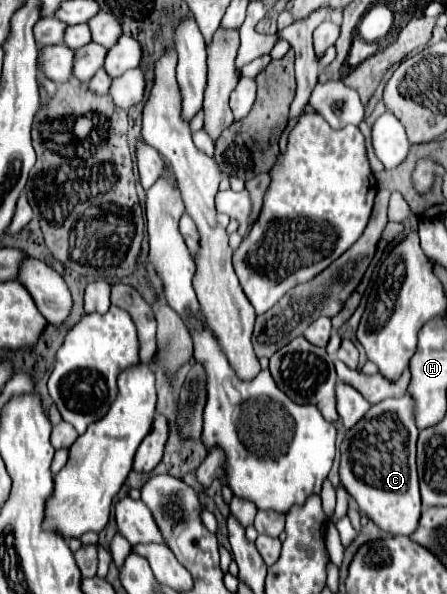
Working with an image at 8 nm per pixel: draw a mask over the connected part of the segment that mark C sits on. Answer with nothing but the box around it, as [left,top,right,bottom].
[340,392,420,536]

